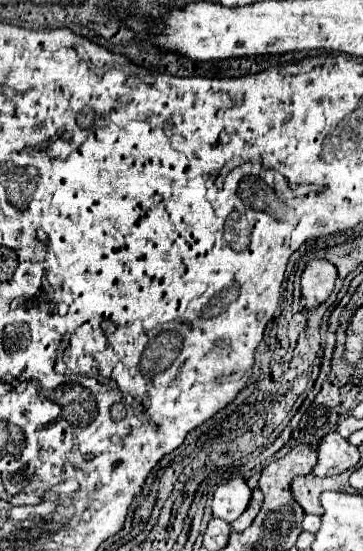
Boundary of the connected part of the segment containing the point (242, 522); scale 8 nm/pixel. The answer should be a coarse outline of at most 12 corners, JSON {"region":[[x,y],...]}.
{"region":[[256,487],[248,509],[232,523],[234,531],[252,525],[262,507],[264,495]]}

